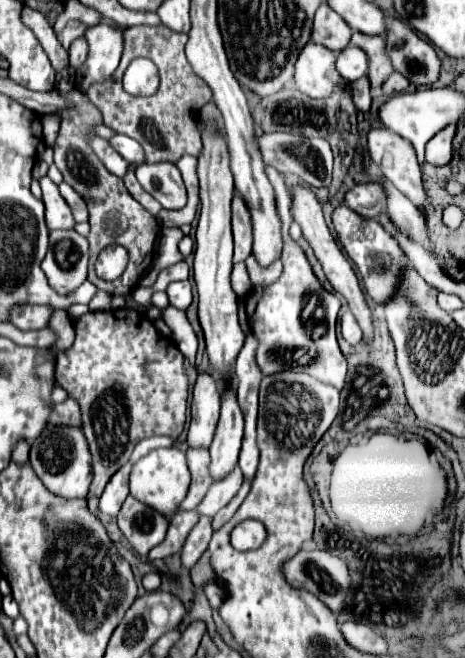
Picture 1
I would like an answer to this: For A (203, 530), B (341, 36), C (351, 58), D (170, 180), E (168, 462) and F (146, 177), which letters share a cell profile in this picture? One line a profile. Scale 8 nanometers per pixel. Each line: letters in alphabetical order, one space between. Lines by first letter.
A
B
C
D F
E

